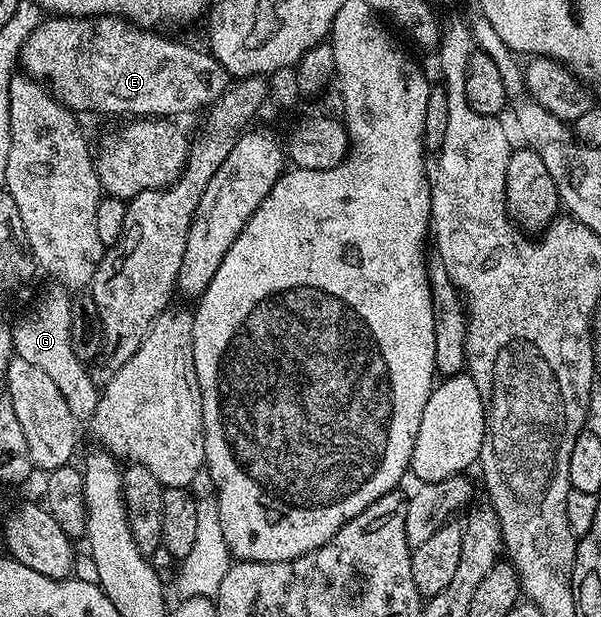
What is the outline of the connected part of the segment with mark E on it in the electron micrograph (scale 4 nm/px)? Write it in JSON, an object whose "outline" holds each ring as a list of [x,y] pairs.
{"outline":[[[57,16],[45,19],[26,38],[20,47],[18,57],[19,67],[34,80],[43,82],[50,89],[56,99],[61,100],[67,108],[71,108],[77,114],[83,112],[129,112],[127,115],[132,118],[180,118],[183,112],[192,112],[195,108],[203,109],[205,105],[216,99],[230,83],[230,74],[223,68],[211,51],[203,50],[199,52],[196,48],[191,48],[188,44],[183,44],[180,40],[167,40],[164,36],[159,36],[156,32],[144,32],[143,27],[129,22],[123,16]]]}

